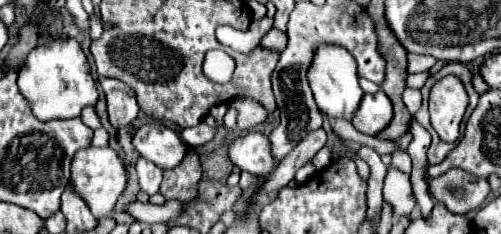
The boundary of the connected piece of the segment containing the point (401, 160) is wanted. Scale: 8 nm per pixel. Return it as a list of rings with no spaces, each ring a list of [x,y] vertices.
[[[394,150],[390,156],[392,156],[390,166],[398,168],[398,170],[402,170],[402,172],[410,172],[412,162],[410,162],[410,156],[408,156],[406,152],[402,152],[402,150]]]

